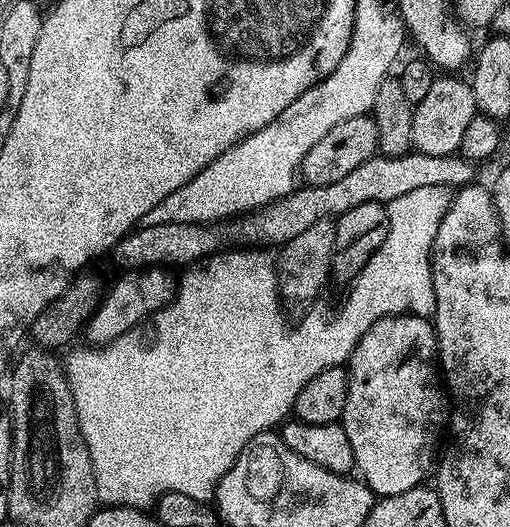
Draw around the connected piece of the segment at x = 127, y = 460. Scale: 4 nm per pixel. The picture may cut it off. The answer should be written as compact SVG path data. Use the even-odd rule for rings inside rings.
M432 185L414 189L411 193L405 193L404 196L397 197L396 200L386 204L389 233L385 249L374 251L371 254L369 261L359 270L358 275L351 280L346 288L347 296L344 297L343 304L335 312L322 311L319 305L315 305L308 310L312 311L296 327L290 327L286 317L283 316L284 304L281 302L279 294L279 278L275 275L276 260L272 256L270 259L263 252L266 250L263 249L249 249L253 251L225 251L223 249L211 255L206 261L192 266L186 272L188 275L184 279L178 280L175 298L171 300L169 306L162 307L160 311L156 311L155 314L137 324L133 329L121 333L121 337L117 337L111 343L87 345L84 346L84 351L73 352L68 359L65 359L65 374L75 402L79 428L91 454L95 488L99 494L98 502L108 507L151 509L154 508L156 499L160 499L165 493L174 491L185 493L185 497L195 499L199 503L214 500L215 490L221 477L225 477L225 473L229 473L229 469L235 464L239 454L249 445L251 438L265 430L278 428L292 414L297 393L301 393L301 389L305 389L305 385L309 385L309 381L313 381L313 377L317 377L317 373L321 373L321 369L344 366L351 358L357 341L361 341L363 334L374 323L390 315L434 316L435 298L433 297L433 279L431 277L431 246L437 225L451 203L452 194L453 191L450 187Z

